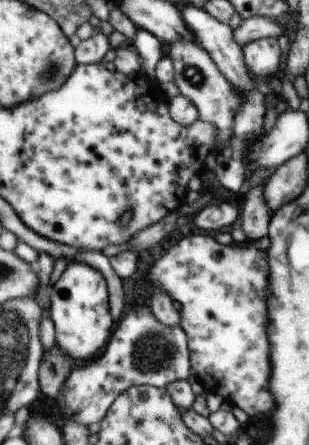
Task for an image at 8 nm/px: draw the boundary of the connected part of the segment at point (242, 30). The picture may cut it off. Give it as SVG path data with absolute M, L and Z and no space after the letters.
M259 16L243 20L240 27L233 30L234 42L242 49L255 40L279 37L284 39L283 28L275 20Z

